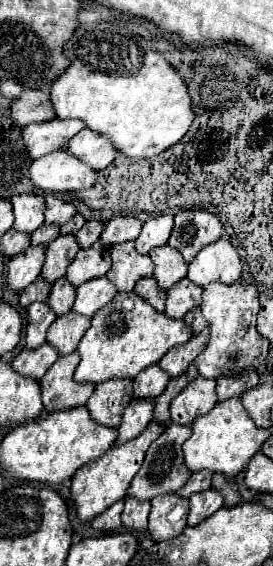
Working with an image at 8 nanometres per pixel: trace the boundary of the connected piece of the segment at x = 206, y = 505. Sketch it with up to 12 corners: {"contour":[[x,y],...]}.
{"contour":[[217,490],[189,498],[187,524],[195,526],[223,506]]}

